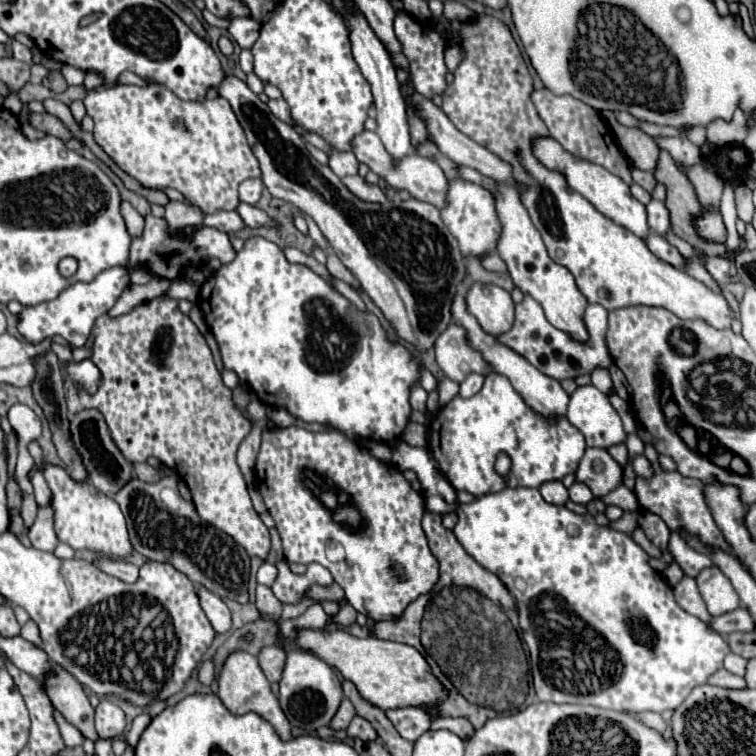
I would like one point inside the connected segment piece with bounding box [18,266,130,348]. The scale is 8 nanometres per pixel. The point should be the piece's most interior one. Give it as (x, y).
(71, 314)

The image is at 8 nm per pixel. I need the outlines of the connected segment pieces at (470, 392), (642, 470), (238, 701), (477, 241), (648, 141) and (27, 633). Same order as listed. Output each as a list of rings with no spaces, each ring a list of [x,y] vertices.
[[[470,374],[470,376],[466,376],[466,380],[460,384],[458,396],[462,396],[462,398],[474,396],[482,388],[482,382],[484,382],[484,376],[482,374]]]
[[[638,456],[636,460],[632,460],[632,466],[638,476],[644,476],[644,478],[652,476],[652,468],[650,468],[650,462],[646,460],[646,456]]]
[[[234,652],[220,674],[218,680],[220,688],[218,688],[218,698],[222,700],[222,704],[236,716],[242,716],[246,712],[258,712],[258,716],[262,716],[264,720],[270,720],[272,728],[278,732],[278,736],[282,736],[282,740],[290,740],[290,722],[286,720],[278,698],[272,694],[270,690],[270,682],[266,680],[266,676],[262,676],[262,668],[258,668],[258,660],[248,654],[248,652]]]
[[[462,178],[452,180],[450,192],[448,192],[448,206],[440,214],[442,214],[444,224],[450,228],[450,232],[458,238],[460,250],[464,256],[468,256],[468,254],[482,256],[496,248],[496,240],[500,234],[500,222],[496,218],[494,198],[484,186],[466,182]]]
[[[600,112],[600,114],[604,116],[606,124],[614,132],[618,146],[622,148],[628,162],[640,170],[648,170],[648,172],[654,170],[658,158],[658,146],[654,144],[654,140],[648,134],[644,134],[640,128],[622,126],[612,112]]]
[[[28,620],[24,626],[22,626],[22,630],[20,630],[20,636],[24,638],[24,640],[28,640],[28,642],[32,642],[34,646],[42,646],[42,638],[40,638],[40,630],[38,630],[38,626],[32,622],[32,620]]]

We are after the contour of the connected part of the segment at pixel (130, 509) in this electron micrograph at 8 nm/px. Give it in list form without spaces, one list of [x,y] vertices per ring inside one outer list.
[[[164,470],[164,474],[166,476],[156,484],[142,482],[134,476],[112,496],[112,500],[122,508],[122,514],[130,516],[128,532],[134,552],[146,556],[148,560],[170,562],[196,586],[206,586],[220,598],[246,604],[250,556],[228,534],[204,522],[196,514],[194,504],[186,502],[178,494],[178,476],[172,470]]]

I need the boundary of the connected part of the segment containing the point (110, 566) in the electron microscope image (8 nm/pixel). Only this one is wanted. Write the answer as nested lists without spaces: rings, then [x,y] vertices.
[[[98,558],[98,560],[94,560],[94,564],[102,572],[106,572],[110,576],[116,576],[124,582],[134,582],[138,578],[138,566],[134,566],[126,560],[120,560],[120,558]]]

